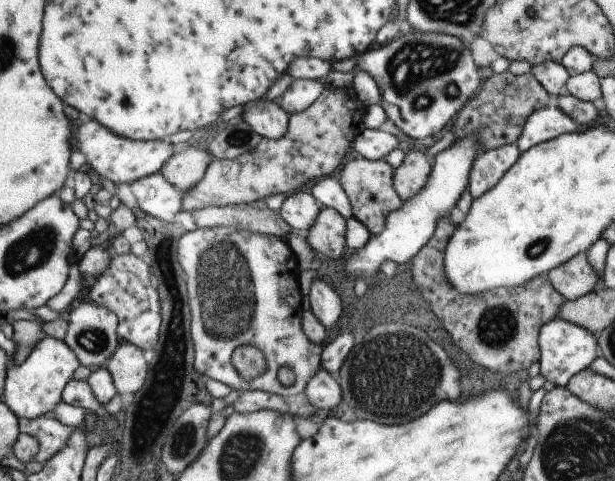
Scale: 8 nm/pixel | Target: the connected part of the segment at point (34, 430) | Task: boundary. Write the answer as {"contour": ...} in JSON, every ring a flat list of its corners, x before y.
{"contour":[[53,413,41,415,36,419,18,417,18,427,21,434,30,435,40,443,40,451,33,459,40,464,48,463,55,454,62,451,77,429,84,431,82,426,64,425,60,419,53,416]]}

